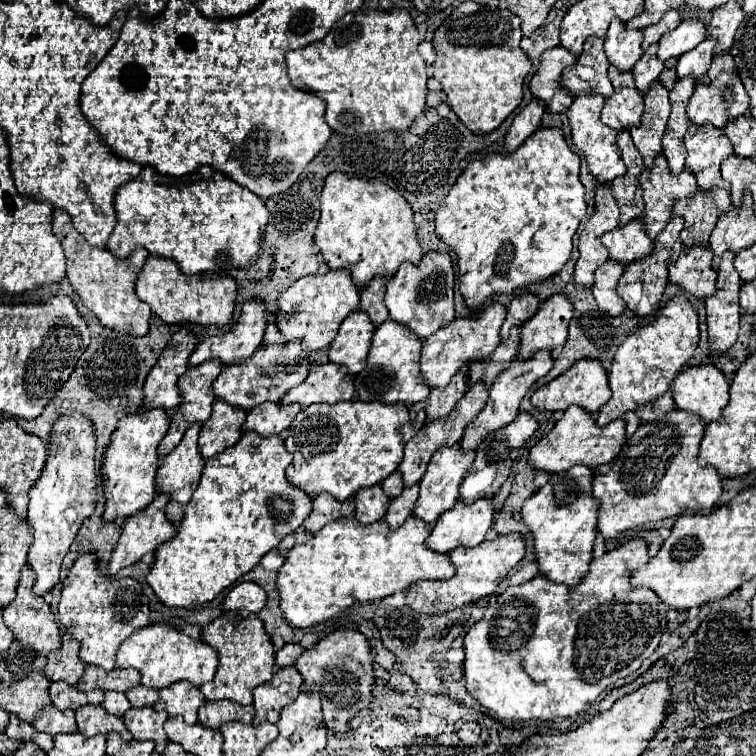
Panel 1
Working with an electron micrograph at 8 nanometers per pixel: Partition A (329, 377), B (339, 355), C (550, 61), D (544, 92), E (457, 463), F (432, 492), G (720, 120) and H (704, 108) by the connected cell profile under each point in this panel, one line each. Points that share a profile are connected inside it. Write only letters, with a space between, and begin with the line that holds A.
A
B
C D
E F
G H

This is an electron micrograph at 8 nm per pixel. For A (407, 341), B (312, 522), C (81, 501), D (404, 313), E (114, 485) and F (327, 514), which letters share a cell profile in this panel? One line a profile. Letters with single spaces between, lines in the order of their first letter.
A
B F
C
D
E

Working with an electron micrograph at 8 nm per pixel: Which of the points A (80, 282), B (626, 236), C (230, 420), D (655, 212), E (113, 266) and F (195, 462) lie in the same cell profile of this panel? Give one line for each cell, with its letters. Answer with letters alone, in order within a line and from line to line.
A E
B
C
D
F

